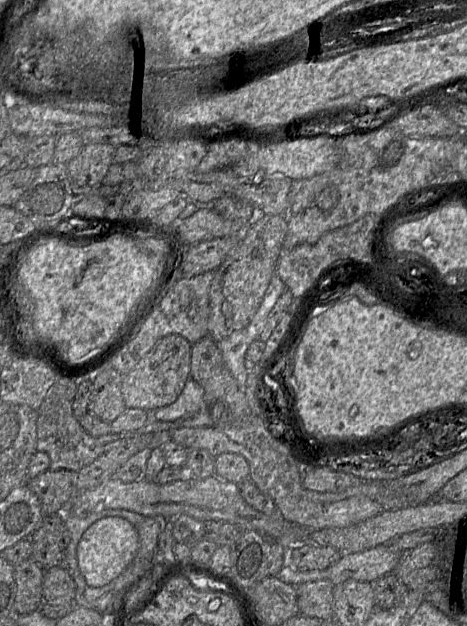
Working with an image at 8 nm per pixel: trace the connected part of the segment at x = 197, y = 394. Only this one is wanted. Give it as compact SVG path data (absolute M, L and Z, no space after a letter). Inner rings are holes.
M189 376L177 400L168 406L150 412L151 419L170 422L192 417L201 409L203 396L202 386Z

